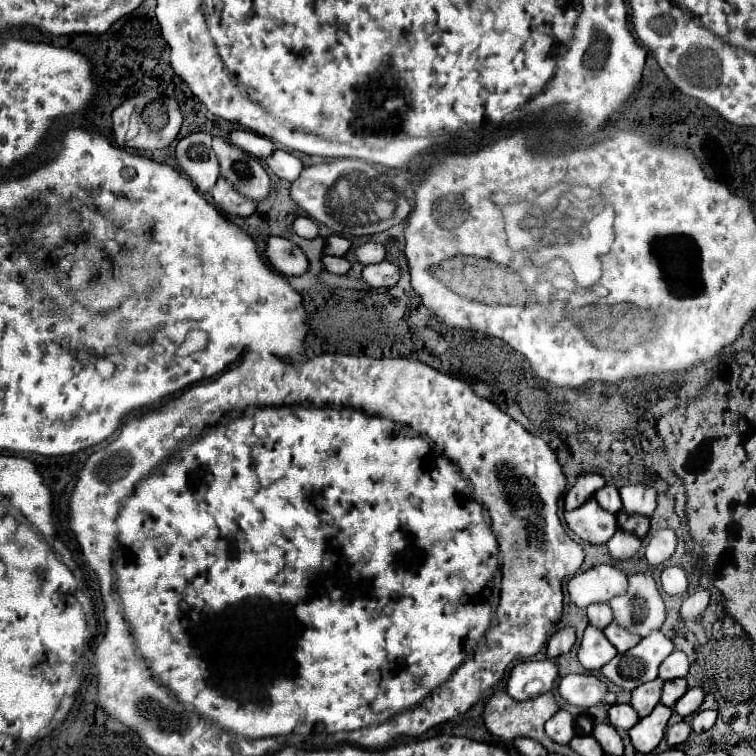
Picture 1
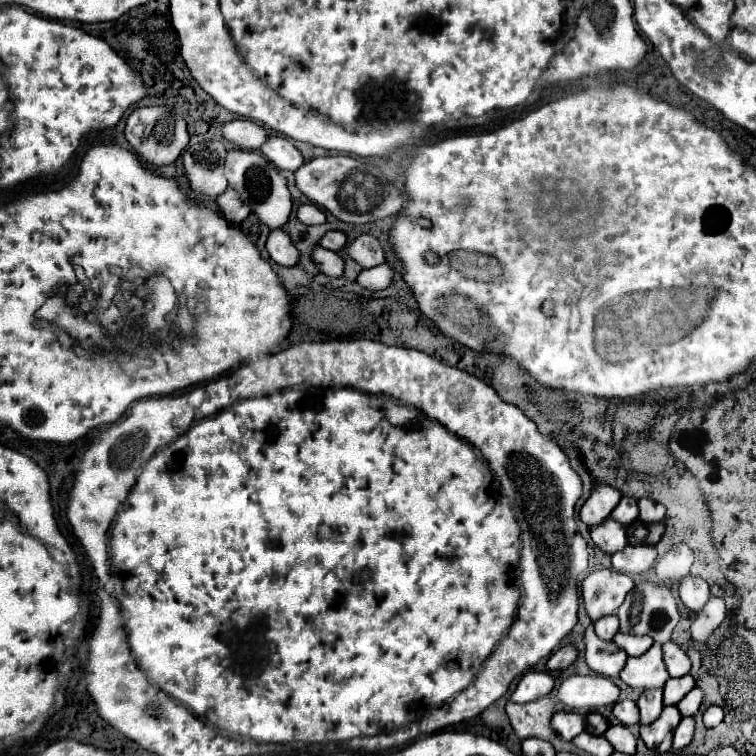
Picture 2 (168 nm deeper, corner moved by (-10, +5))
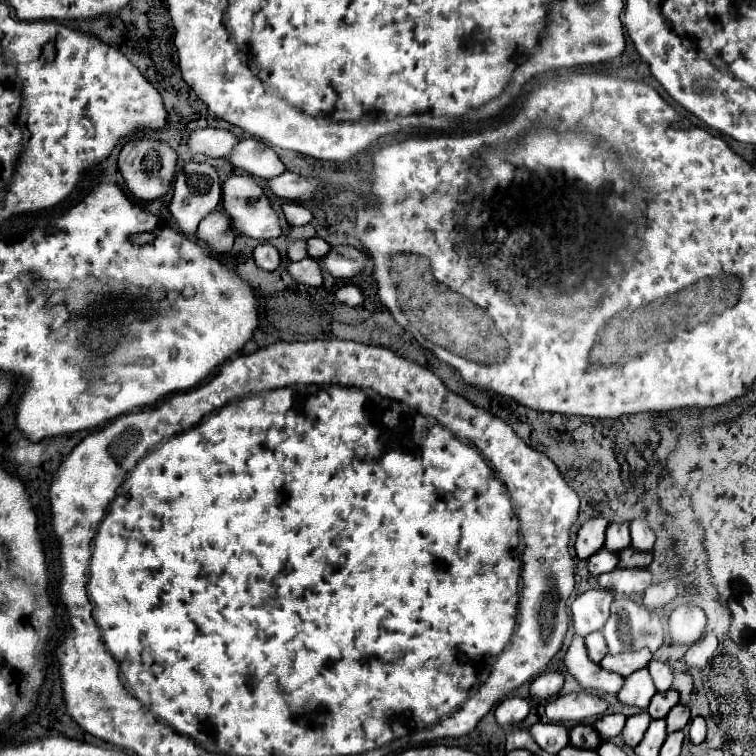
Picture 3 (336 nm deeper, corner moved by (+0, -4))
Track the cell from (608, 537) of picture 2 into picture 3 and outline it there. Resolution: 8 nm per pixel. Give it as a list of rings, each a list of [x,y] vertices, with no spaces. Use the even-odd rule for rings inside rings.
[[[601,549],[599,553],[595,553],[593,557],[587,559],[587,569],[593,577],[599,577],[601,573],[609,573],[617,567],[619,557],[615,553],[609,553],[607,549]]]

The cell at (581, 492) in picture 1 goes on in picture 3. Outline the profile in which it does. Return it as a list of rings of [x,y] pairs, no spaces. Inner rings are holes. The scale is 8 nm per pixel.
[[[589,519],[577,533],[575,541],[575,551],[579,559],[587,559],[595,555],[603,545],[605,545],[605,529],[607,529],[607,519]]]

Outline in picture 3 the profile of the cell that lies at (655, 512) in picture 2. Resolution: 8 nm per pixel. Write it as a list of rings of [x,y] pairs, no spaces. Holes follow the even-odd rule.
[[[635,519],[631,523],[631,547],[637,551],[653,551],[655,545],[655,533],[649,529],[647,521]]]

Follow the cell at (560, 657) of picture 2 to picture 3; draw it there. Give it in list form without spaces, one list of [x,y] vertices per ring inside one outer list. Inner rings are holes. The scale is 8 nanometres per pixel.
[[[547,671],[543,675],[539,675],[529,689],[529,697],[537,697],[537,699],[551,699],[555,695],[559,695],[563,687],[563,675],[559,671]]]

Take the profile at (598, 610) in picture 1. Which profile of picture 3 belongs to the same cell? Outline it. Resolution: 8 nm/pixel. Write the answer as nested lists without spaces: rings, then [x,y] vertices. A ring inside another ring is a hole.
[[[599,631],[587,635],[585,645],[587,645],[587,653],[589,653],[591,661],[595,661],[595,663],[599,663],[601,657],[607,655],[607,645],[605,645],[605,639],[603,639],[603,635]]]

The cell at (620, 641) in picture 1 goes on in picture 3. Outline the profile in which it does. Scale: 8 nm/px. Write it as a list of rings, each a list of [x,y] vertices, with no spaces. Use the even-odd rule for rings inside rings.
[[[641,649],[641,651],[627,651],[621,655],[607,655],[601,661],[601,667],[613,673],[619,673],[621,677],[627,677],[637,669],[647,667],[649,661],[651,661],[651,653],[647,649]]]

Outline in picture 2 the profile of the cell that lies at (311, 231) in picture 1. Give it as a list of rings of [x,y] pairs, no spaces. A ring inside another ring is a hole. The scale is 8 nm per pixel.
[[[305,204],[305,206],[299,206],[297,210],[297,218],[307,224],[307,226],[315,226],[315,224],[323,224],[325,222],[325,214],[321,208],[317,208],[315,204]]]

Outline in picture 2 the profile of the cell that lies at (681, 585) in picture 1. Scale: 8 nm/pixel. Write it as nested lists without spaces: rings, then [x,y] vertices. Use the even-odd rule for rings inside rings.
[[[689,574],[679,582],[679,598],[691,612],[697,612],[709,600],[709,584],[703,578]]]

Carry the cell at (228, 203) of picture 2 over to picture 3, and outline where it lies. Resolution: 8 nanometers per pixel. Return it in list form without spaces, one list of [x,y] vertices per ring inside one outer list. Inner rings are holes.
[[[215,211],[211,213],[209,217],[205,217],[197,229],[197,237],[217,255],[225,255],[231,251],[233,247],[233,239],[235,239],[235,233],[229,225],[229,219]]]

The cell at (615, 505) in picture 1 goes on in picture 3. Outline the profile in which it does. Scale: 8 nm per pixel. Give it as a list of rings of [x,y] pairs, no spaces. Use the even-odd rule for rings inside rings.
[[[611,523],[607,527],[607,541],[605,549],[611,553],[619,553],[621,549],[627,549],[631,545],[631,535],[629,535],[629,523]]]

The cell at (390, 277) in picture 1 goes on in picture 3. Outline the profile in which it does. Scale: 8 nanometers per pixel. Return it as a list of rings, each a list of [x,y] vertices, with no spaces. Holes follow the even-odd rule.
[[[345,285],[341,289],[337,289],[335,293],[335,299],[347,307],[357,307],[363,303],[363,293],[357,285]]]

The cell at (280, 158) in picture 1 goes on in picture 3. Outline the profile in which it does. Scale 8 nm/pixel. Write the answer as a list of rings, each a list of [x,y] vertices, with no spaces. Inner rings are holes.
[[[241,139],[233,147],[233,153],[225,157],[225,161],[235,169],[241,169],[259,179],[271,179],[285,173],[285,167],[277,153],[257,139]]]

